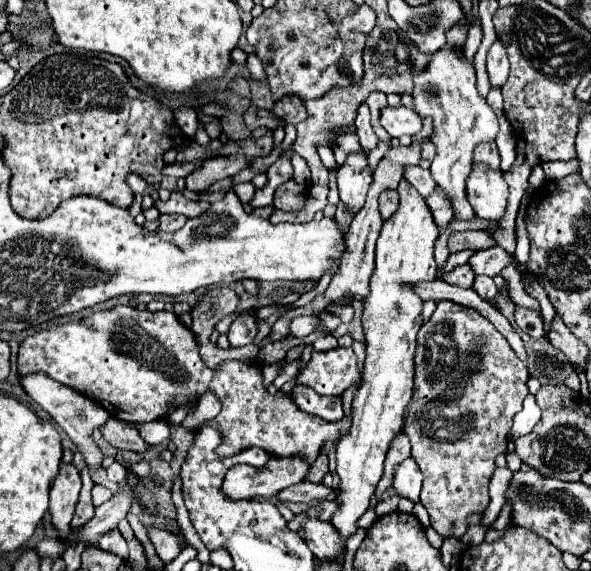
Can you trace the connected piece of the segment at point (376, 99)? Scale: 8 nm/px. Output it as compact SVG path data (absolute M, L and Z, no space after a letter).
M379 91L371 93L369 99L367 99L367 105L369 105L369 109L371 109L371 121L377 123L377 121L381 119L381 109L387 107L387 97L385 97L385 93L379 93Z

